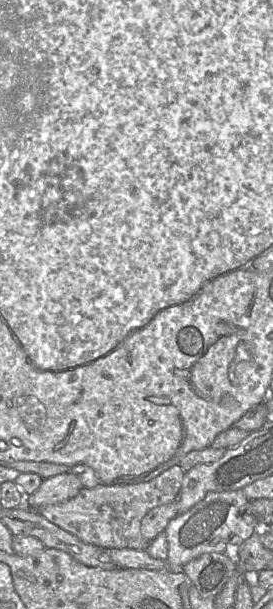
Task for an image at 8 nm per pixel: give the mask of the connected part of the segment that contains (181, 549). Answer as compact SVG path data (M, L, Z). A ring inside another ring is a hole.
M243 490L208 492L190 510L173 518L165 529L169 568L182 569L185 564L205 553L232 554L255 533L254 525L246 522L242 517L248 503L249 500Z

